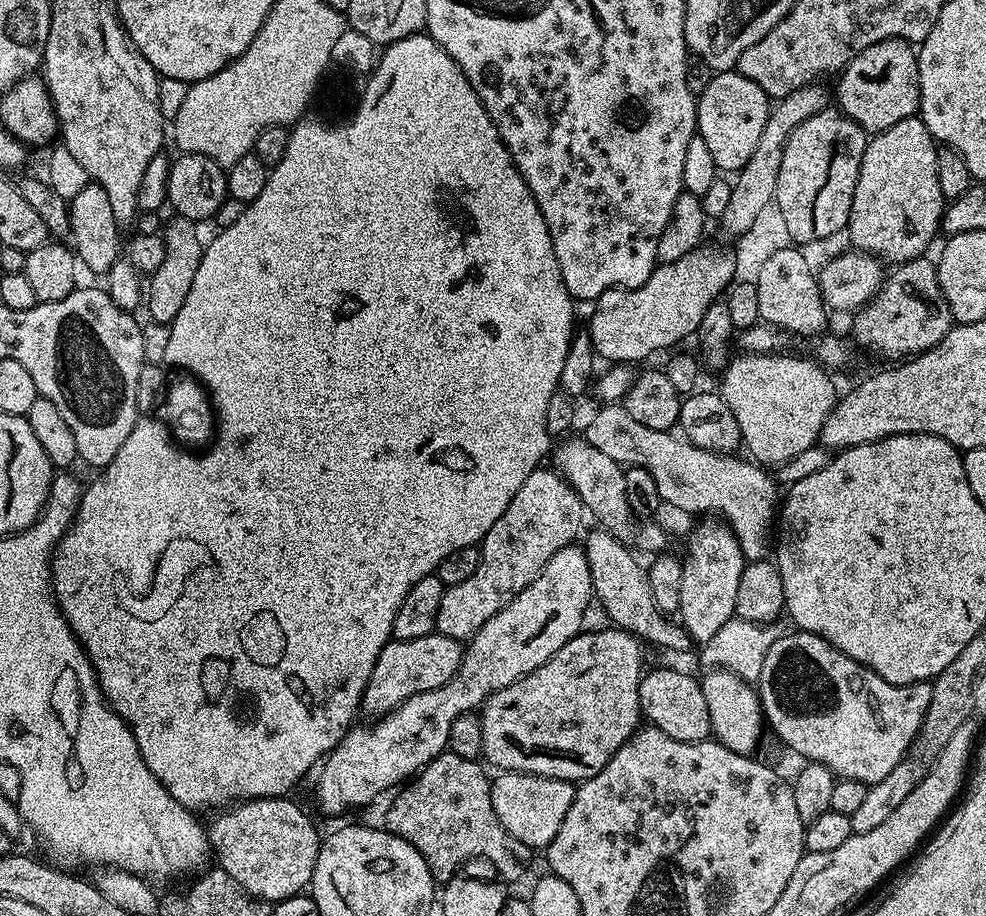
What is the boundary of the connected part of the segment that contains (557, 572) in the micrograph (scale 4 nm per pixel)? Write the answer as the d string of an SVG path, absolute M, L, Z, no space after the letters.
M571 544L558 550L543 567L538 578L530 586L526 586L521 594L516 595L505 608L498 610L498 614L494 614L494 618L490 618L490 622L486 622L486 626L482 626L478 634L472 636L464 649L460 668L454 678L450 678L450 682L446 682L441 688L414 694L392 712L368 722L365 728L353 726L348 729L342 742L338 742L338 746L328 753L319 765L320 777L316 780L317 806L328 812L340 812L343 808L360 808L363 804L378 799L387 788L395 789L415 777L420 769L448 748L448 735L452 724L475 713L490 698L490 694L510 686L538 666L544 665L570 637L579 635L584 614L593 598L593 582L583 549L579 545Z

